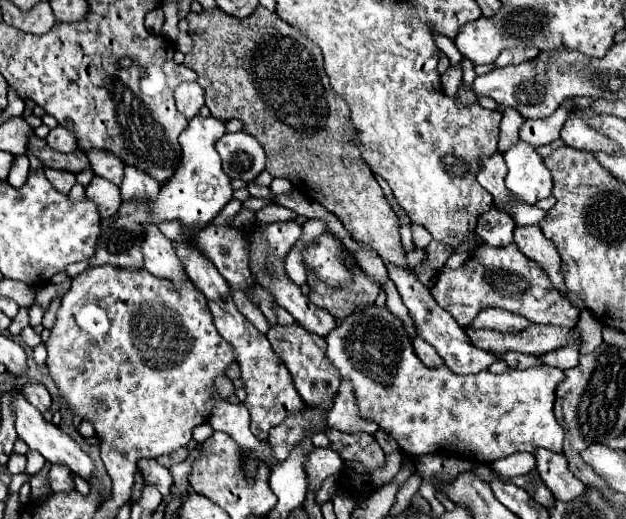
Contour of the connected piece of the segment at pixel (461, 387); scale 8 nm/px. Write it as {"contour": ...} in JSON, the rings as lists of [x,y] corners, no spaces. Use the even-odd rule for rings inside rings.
{"contour":[[[377,304],[355,308],[333,328],[333,332],[327,334],[325,340],[329,362],[337,368],[341,380],[349,380],[353,384],[355,404],[359,408],[357,416],[377,422],[383,432],[395,438],[395,442],[407,456],[445,452],[473,462],[491,464],[515,452],[535,454],[537,448],[547,448],[557,454],[563,452],[563,428],[553,414],[557,386],[565,380],[565,372],[561,368],[531,366],[525,370],[509,368],[503,374],[491,374],[489,370],[485,370],[467,376],[451,372],[445,364],[439,368],[429,368],[417,358],[403,322],[387,308],[379,308]]]}

